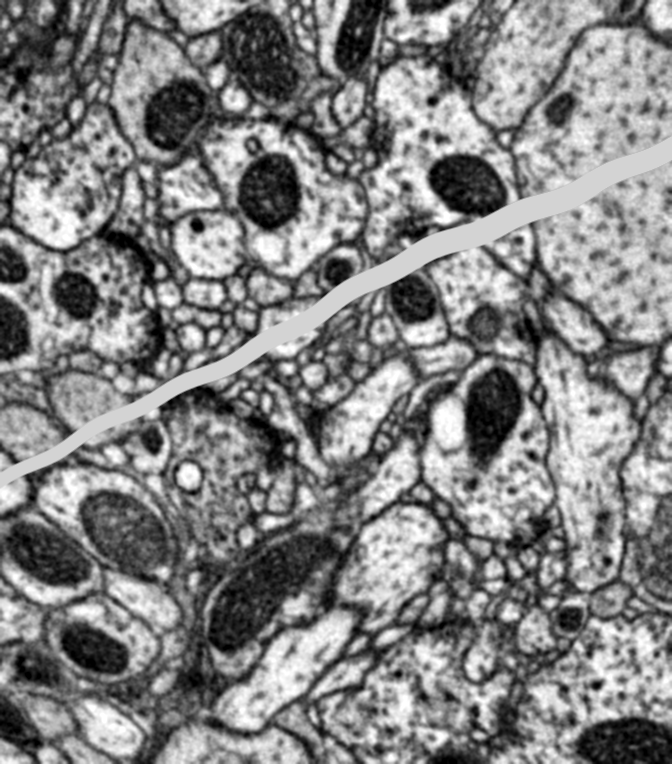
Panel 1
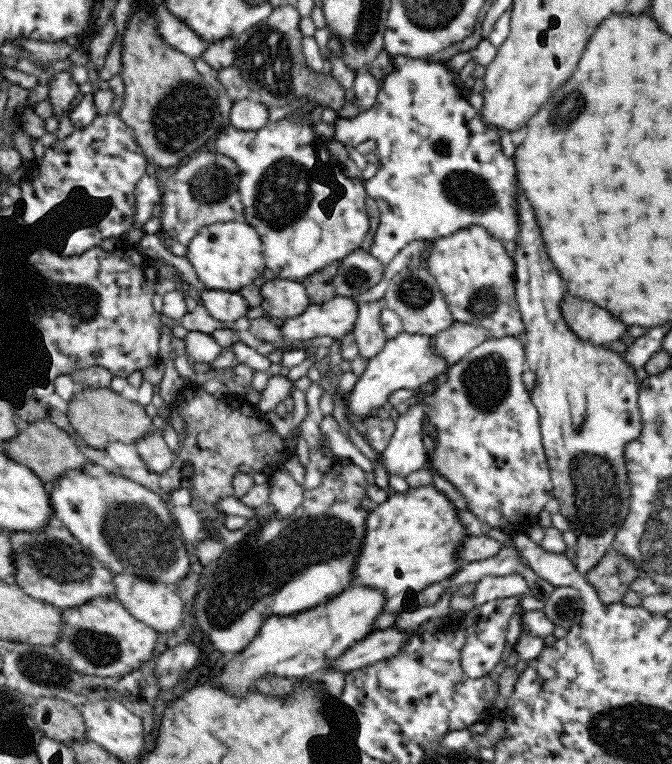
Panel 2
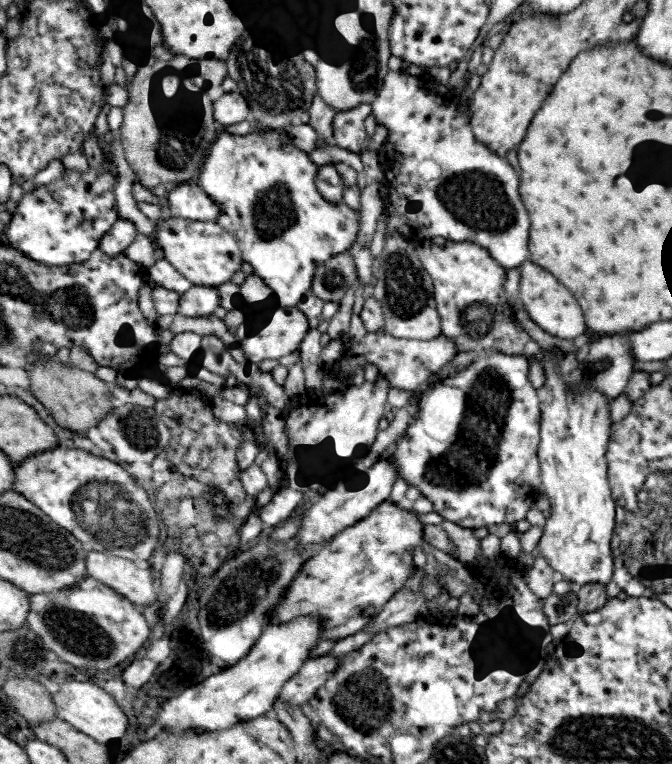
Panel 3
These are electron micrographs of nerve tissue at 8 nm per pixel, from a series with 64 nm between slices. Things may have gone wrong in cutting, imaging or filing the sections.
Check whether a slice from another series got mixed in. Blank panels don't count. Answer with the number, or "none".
none

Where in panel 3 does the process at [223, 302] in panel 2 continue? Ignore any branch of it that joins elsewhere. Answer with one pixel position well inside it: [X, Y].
[200, 302]

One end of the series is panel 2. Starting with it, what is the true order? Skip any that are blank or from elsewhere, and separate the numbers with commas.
2, 1, 3

